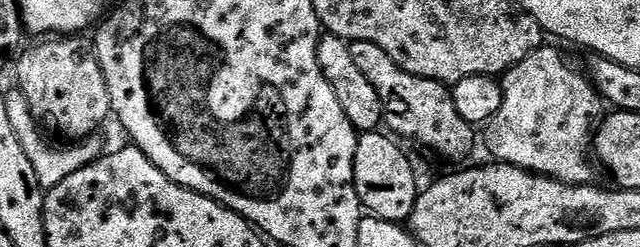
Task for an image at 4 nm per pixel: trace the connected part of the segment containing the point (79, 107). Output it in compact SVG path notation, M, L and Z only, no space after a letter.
M54 35L39 41L42 42L30 50L27 48L16 62L16 85L24 99L28 99L35 121L47 130L59 129L64 136L77 139L99 132L102 120L109 118L112 110L108 83L104 83L104 71L100 71L93 40L86 35Z

